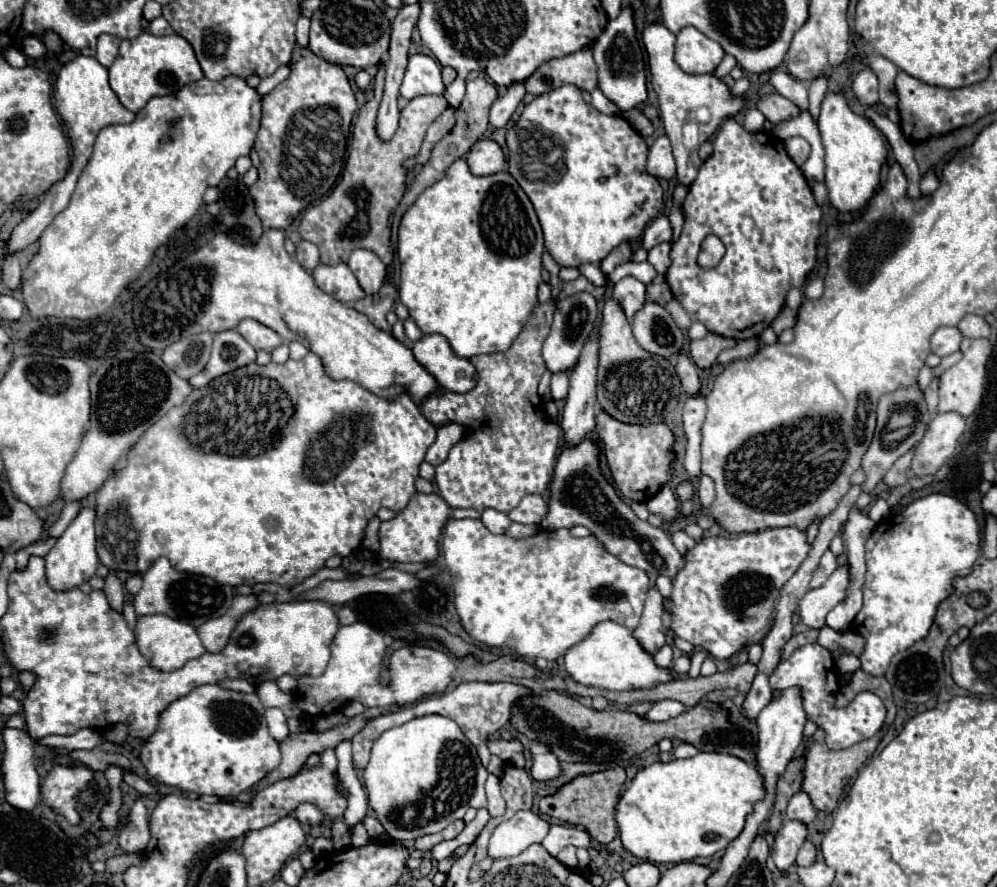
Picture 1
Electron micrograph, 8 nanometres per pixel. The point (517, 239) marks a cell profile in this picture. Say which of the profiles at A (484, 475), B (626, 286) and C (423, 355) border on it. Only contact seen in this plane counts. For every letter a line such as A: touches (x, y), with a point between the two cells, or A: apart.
A: touches (513, 340)
B: apart
C: touches (447, 343)

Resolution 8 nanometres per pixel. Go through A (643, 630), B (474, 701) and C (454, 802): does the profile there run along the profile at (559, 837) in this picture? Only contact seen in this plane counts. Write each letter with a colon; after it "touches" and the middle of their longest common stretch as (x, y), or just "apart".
A: apart
B: apart
C: apart

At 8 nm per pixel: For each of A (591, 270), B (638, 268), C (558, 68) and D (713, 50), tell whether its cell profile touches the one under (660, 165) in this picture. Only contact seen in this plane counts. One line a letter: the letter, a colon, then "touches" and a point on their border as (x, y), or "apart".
A: apart
B: apart
C: apart
D: apart

